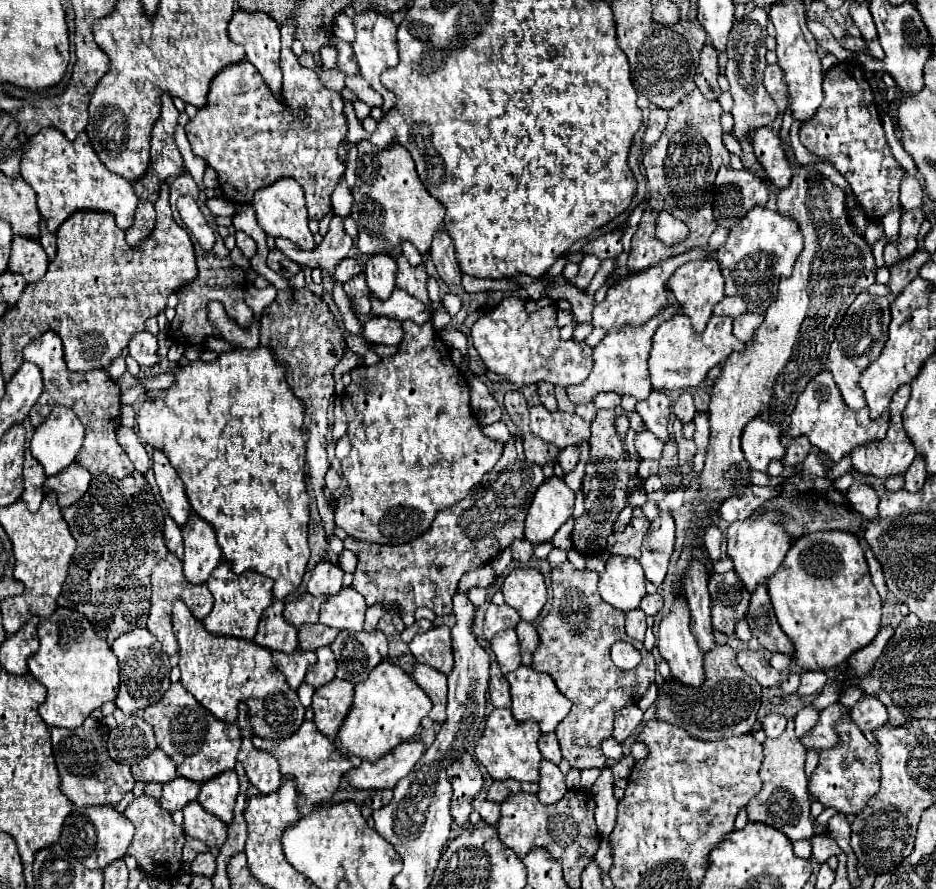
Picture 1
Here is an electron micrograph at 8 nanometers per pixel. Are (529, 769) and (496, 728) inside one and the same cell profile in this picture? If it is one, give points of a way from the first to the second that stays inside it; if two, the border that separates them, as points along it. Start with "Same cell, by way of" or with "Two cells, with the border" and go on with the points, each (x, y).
Same cell, by way of (511, 761)

